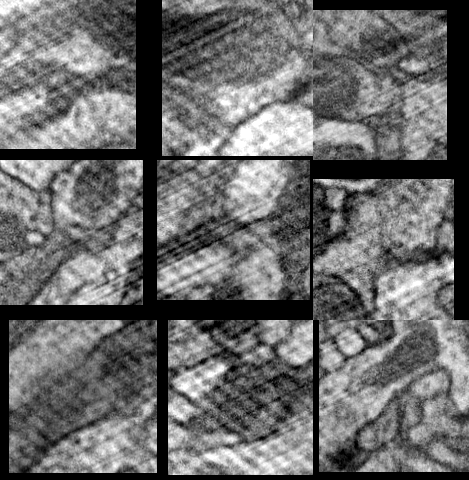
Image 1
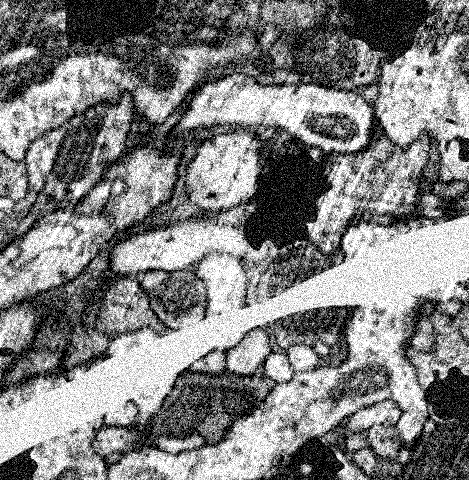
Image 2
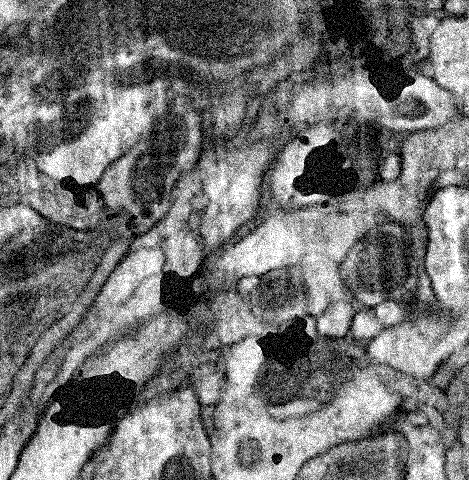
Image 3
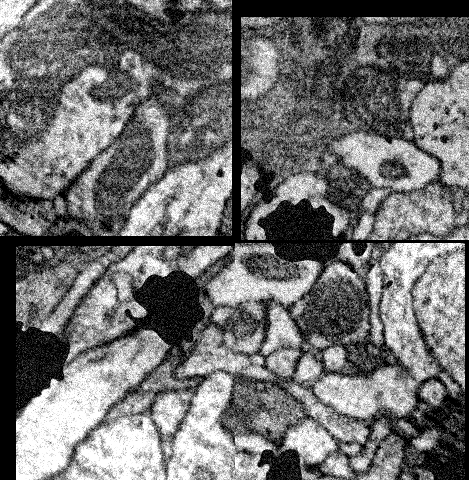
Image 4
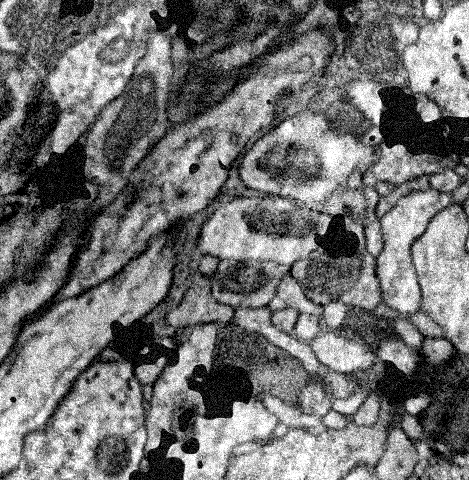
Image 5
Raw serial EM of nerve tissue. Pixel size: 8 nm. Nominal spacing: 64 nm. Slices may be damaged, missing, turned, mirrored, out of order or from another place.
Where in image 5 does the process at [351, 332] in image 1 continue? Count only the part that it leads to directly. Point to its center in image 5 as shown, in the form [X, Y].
[334, 315]

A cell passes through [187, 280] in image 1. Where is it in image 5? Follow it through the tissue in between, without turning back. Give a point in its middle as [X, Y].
[274, 229]

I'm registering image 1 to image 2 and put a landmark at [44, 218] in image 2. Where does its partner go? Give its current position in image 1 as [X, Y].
[75, 249]

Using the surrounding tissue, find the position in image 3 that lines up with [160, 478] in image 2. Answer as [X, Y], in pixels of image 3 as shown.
[268, 447]

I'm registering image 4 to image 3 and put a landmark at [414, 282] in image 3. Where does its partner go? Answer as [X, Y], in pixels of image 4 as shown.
[365, 328]

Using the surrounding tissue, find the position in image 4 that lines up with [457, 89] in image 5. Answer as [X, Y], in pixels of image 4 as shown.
[463, 146]

